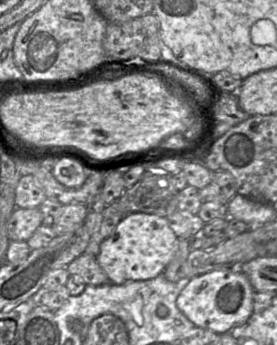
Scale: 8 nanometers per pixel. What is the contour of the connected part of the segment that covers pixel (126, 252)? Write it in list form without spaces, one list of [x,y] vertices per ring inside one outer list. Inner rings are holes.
[[[130,213],[125,215],[113,232],[102,241],[96,260],[109,282],[121,285],[127,281],[149,280],[163,273],[176,254],[178,246],[179,238],[170,229],[166,217]]]

